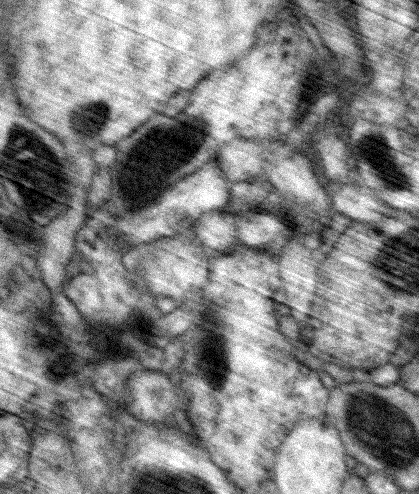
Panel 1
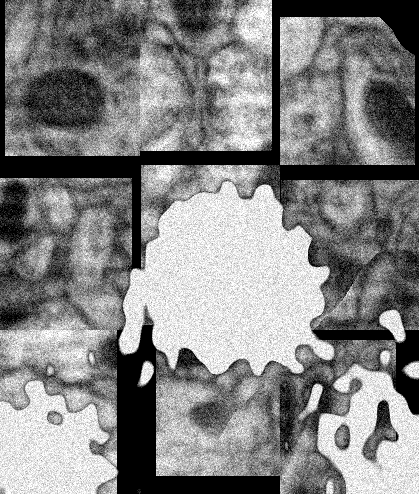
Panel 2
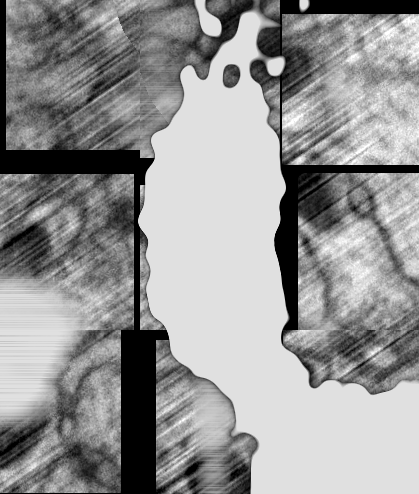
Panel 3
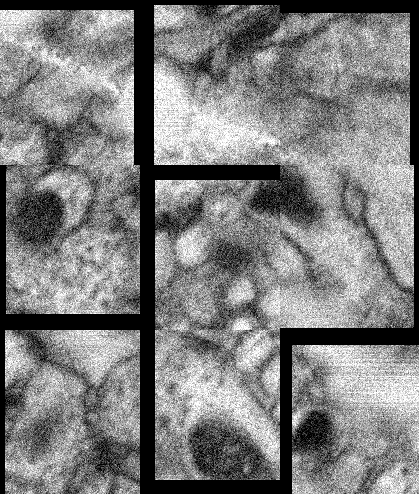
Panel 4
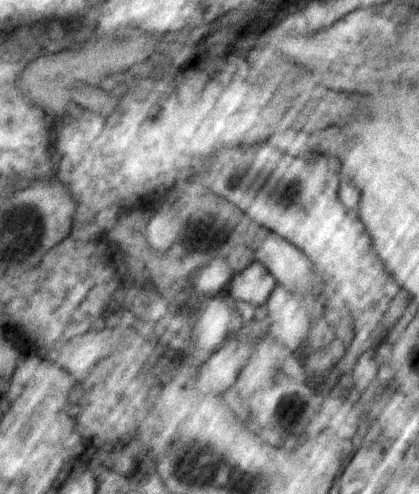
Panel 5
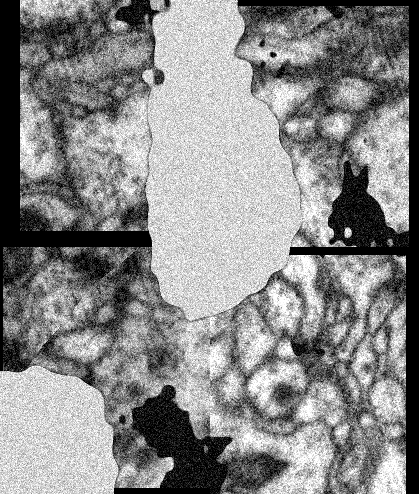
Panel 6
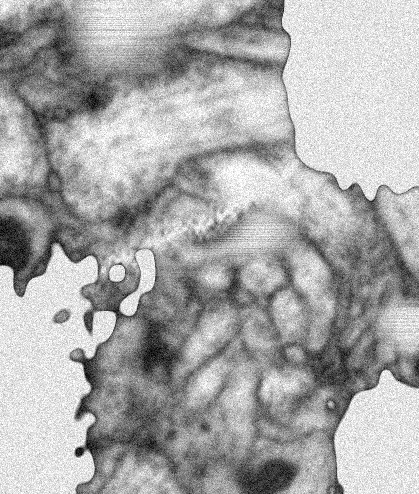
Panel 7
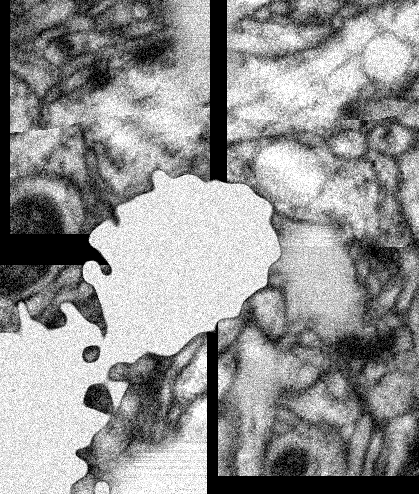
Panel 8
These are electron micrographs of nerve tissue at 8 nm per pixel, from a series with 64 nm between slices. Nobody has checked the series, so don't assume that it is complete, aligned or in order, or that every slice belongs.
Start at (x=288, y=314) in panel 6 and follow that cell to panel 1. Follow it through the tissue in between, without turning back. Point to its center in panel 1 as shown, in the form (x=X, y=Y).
(x=240, y=158)

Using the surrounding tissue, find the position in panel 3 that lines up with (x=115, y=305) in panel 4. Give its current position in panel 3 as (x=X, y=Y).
(x=87, y=330)

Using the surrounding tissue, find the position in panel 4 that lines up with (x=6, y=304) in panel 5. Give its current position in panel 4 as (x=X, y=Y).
(x=22, y=292)

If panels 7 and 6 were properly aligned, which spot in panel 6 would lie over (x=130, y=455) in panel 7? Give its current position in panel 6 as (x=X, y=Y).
(x=134, y=453)

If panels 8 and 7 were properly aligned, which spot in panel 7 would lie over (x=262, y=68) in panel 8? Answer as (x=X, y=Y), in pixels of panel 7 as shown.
(x=253, y=73)

